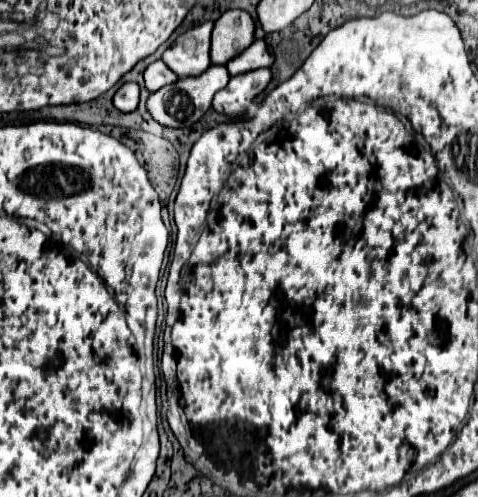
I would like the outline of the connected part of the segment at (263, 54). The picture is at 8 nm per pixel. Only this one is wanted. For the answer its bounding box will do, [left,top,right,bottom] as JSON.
[226,40,274,76]

